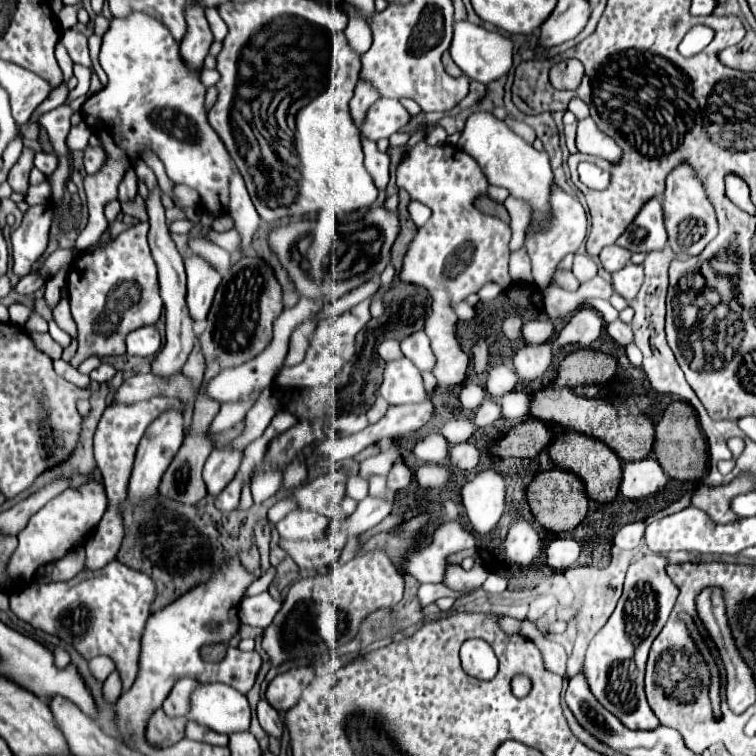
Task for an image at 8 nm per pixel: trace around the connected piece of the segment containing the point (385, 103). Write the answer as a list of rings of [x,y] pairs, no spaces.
[[[380,98],[378,102],[374,102],[370,106],[362,130],[370,140],[390,138],[394,132],[404,128],[410,120],[412,120],[412,116],[398,100]]]

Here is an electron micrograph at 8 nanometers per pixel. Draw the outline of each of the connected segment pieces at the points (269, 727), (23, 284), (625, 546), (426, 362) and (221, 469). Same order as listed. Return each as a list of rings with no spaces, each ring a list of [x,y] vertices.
[[[260,700],[258,704],[258,720],[260,720],[260,726],[262,730],[268,734],[268,736],[274,736],[274,738],[282,738],[282,730],[284,730],[284,724],[280,720],[280,714],[266,702],[266,700]]]
[[[32,272],[32,274],[24,276],[24,278],[20,278],[20,282],[14,286],[14,292],[16,292],[16,294],[32,294],[32,292],[36,292],[42,284],[44,284],[44,280]]]
[[[632,522],[632,524],[622,526],[618,530],[618,534],[614,536],[614,544],[622,550],[632,550],[632,548],[640,546],[642,536],[644,536],[644,528],[646,528],[644,522]]]
[[[418,330],[410,334],[410,338],[404,338],[400,342],[402,354],[410,358],[420,370],[432,370],[434,368],[434,354],[430,350],[430,338],[426,336],[424,330]]]
[[[228,446],[212,450],[204,466],[204,482],[208,486],[208,494],[218,496],[220,490],[234,480],[238,466],[242,464],[244,450],[234,450]]]

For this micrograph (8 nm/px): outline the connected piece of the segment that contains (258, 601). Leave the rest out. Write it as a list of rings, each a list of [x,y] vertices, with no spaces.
[[[262,592],[258,596],[250,596],[240,604],[238,618],[242,624],[248,626],[260,626],[268,628],[280,610],[280,602],[276,602],[268,592]]]

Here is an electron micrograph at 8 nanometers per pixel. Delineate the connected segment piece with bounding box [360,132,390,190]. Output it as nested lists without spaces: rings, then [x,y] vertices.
[[[360,132],[360,138],[362,138],[364,156],[366,156],[366,170],[372,174],[374,184],[378,186],[378,190],[386,190],[386,184],[390,179],[390,158],[388,158],[388,154],[382,154],[378,150],[376,142],[370,142],[362,132]]]

